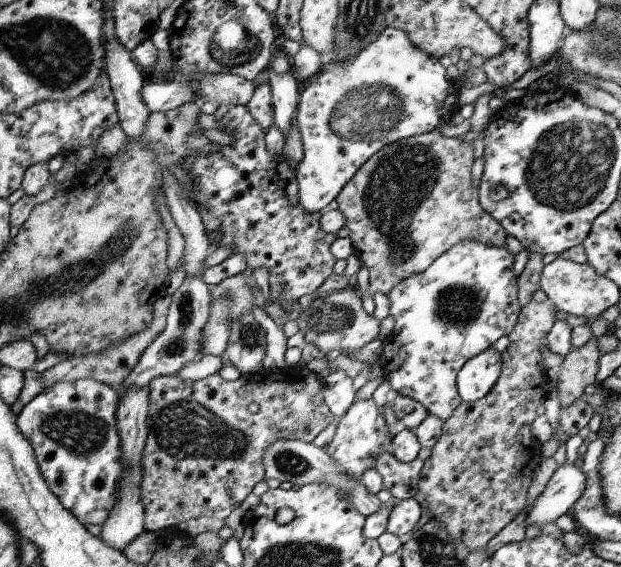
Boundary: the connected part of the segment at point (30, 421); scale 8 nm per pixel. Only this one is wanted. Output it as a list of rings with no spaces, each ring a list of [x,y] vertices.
[[[93,379],[59,381],[51,387],[44,388],[17,415],[19,431],[34,447],[35,457],[47,486],[62,502],[63,507],[70,510],[85,527],[102,525],[107,520],[111,509],[114,509],[117,503],[119,481],[125,477],[121,434],[117,425],[118,400],[117,389]]]

